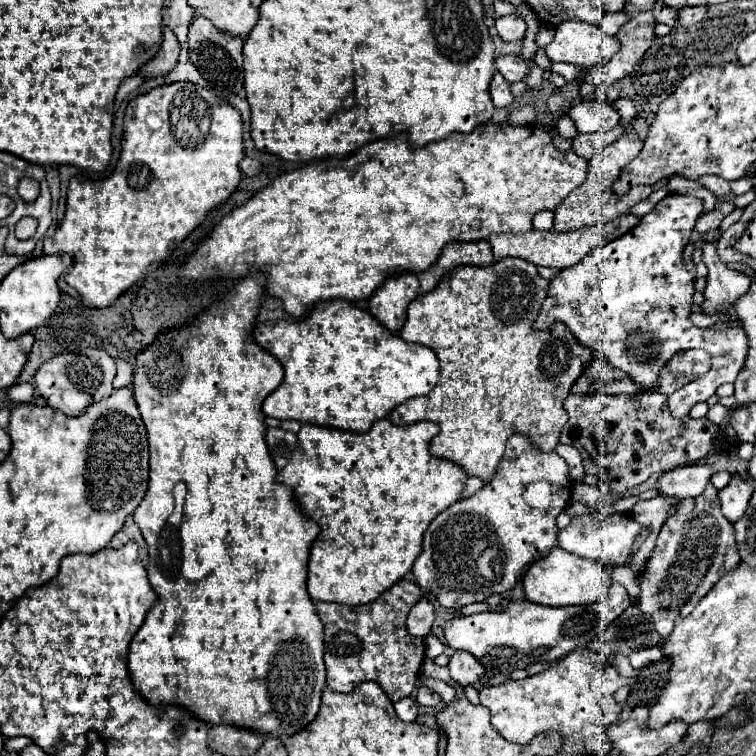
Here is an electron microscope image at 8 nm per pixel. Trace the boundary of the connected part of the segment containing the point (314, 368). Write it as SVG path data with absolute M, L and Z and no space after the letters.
M322 301L316 309L302 321L266 321L258 323L254 329L256 343L270 351L284 367L282 385L270 393L262 405L264 415L274 419L294 419L324 427L336 427L344 431L366 433L374 421L388 417L390 411L412 397L428 395L440 379L438 357L432 349L420 343L408 343L398 335L390 333L384 325L376 323L368 311L354 307L348 301Z

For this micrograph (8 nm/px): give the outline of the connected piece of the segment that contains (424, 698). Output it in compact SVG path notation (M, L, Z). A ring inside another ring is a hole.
M420 687L420 689L418 689L416 701L418 701L420 705L424 705L424 707L438 707L438 705L442 703L440 695L434 693L434 691L430 691L428 687Z

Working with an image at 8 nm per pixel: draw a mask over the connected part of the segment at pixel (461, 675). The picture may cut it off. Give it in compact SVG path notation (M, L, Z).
M454 651L448 669L450 669L450 677L460 685L476 683L484 675L484 665L480 665L480 661L468 651Z

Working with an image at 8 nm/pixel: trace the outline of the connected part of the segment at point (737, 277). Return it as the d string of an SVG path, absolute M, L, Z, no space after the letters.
M706 241L702 247L702 261L708 267L706 277L706 289L704 289L704 313L730 313L720 309L722 303L734 303L748 287L750 277L744 273L738 273L728 267L726 261L722 261L716 253L716 241Z

